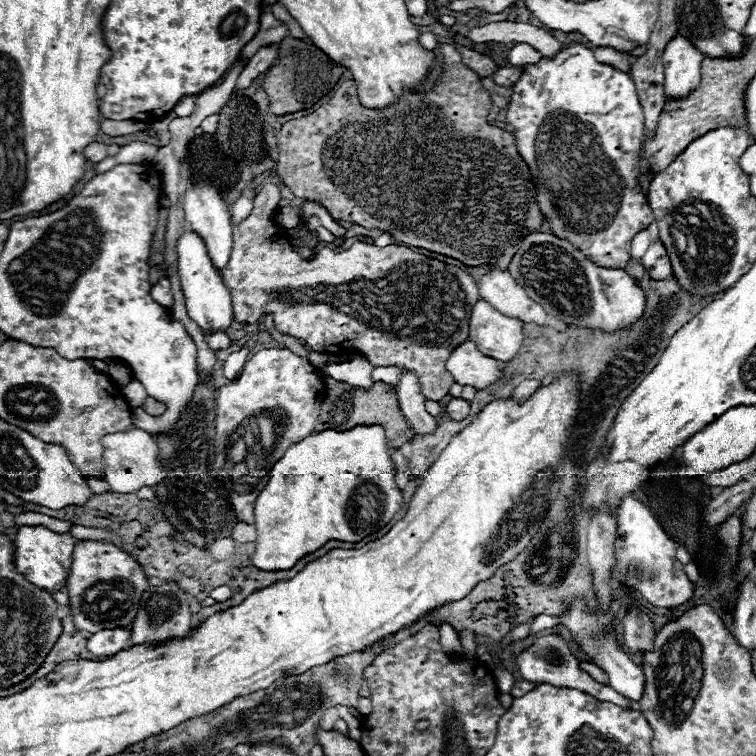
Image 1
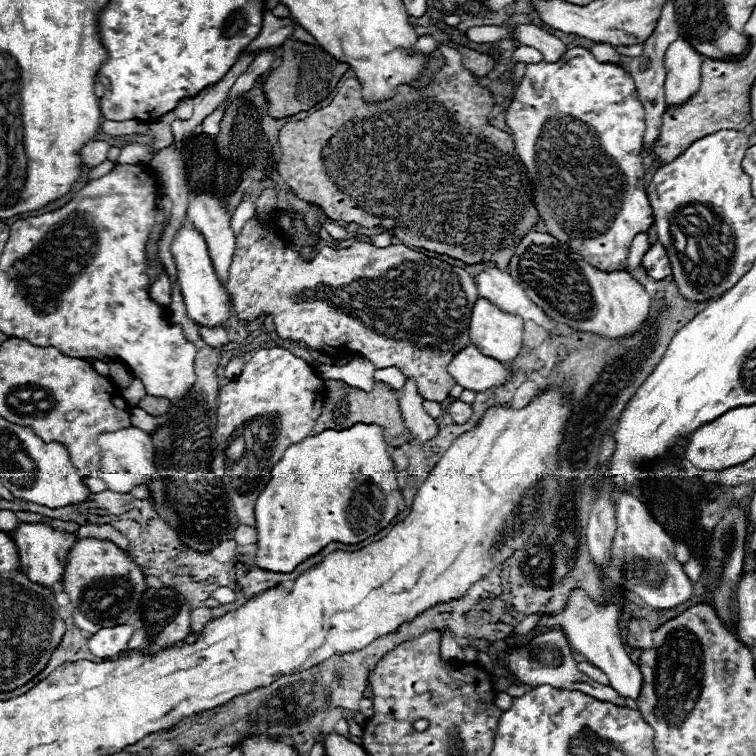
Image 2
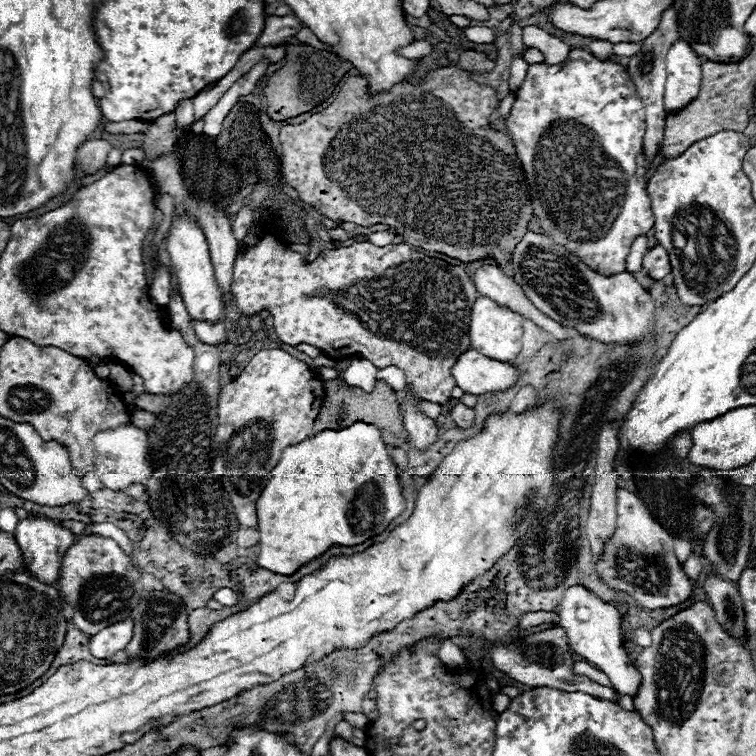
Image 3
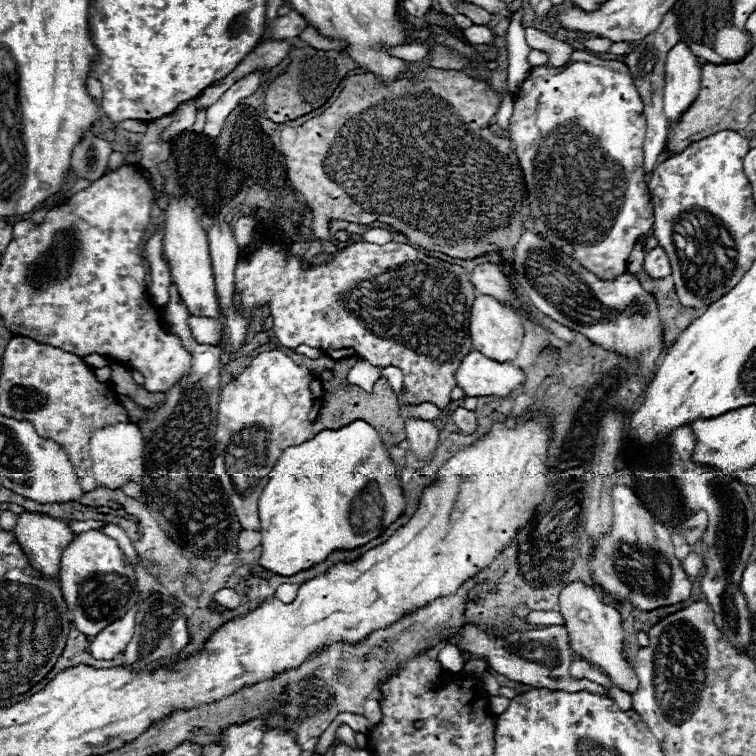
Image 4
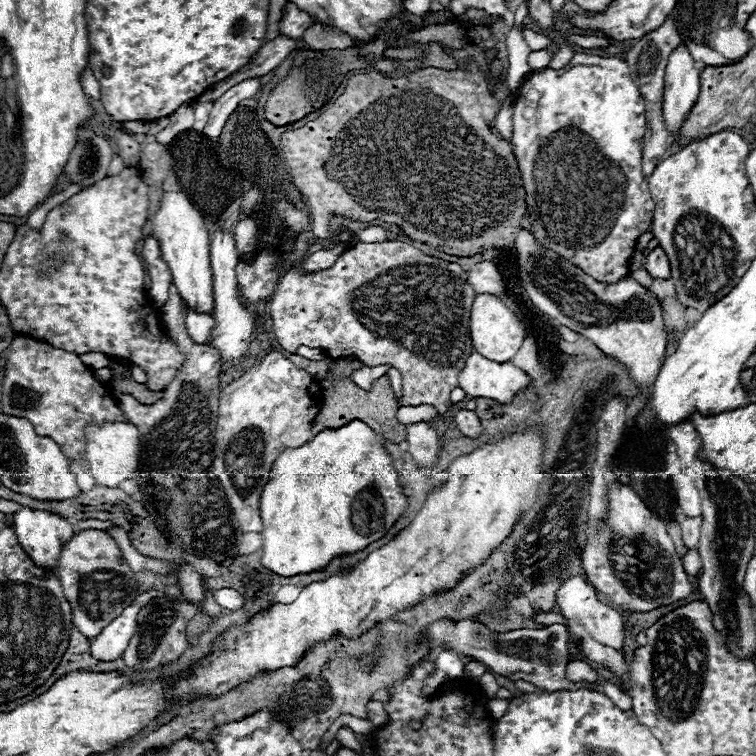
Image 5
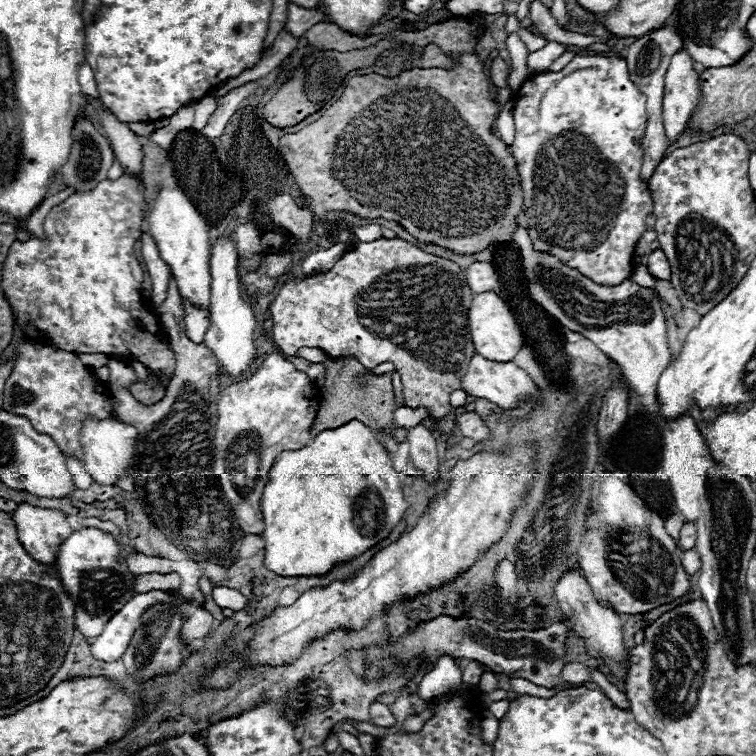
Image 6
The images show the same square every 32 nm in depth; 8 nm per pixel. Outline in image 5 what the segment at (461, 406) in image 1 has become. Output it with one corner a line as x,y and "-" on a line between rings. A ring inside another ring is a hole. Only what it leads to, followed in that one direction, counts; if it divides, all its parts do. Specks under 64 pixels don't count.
460,410
460,412
456,412
456,414
454,414
454,422
456,422
456,426
460,428
460,432
462,432
464,436
480,438
480,436
484,434
484,428
482,428
482,424
480,424
480,418
478,418
474,412
470,412
470,410

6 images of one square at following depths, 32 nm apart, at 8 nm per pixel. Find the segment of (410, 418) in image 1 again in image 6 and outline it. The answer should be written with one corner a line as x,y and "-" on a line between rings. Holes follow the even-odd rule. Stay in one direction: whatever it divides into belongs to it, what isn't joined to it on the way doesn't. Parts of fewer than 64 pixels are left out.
418,424
410,428
408,444
410,444
412,464
426,482
434,484
438,480
438,454
436,454
434,434
426,430
422,424

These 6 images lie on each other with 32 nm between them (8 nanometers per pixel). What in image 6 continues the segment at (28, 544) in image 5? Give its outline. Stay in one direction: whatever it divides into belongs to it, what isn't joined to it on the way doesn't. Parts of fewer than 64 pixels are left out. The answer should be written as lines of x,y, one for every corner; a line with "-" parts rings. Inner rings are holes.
18,504
12,514
20,544
40,564
56,564
58,546
72,534
70,522
62,510

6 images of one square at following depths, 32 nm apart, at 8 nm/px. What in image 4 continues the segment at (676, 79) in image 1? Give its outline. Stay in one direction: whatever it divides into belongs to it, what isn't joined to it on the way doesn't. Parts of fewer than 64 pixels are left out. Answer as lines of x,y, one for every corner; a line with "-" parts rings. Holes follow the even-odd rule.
680,42
666,58
664,86
664,116
668,122
678,122
700,92
700,66
690,48

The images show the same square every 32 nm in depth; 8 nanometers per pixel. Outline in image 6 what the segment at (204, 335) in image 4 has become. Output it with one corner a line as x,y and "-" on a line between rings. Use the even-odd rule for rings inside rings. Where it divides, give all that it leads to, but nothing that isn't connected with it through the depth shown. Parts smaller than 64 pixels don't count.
182,298
182,308
184,308
184,322
186,322
186,332
190,340
196,340
196,344
204,342
204,334
210,326
208,312
194,306
190,300

